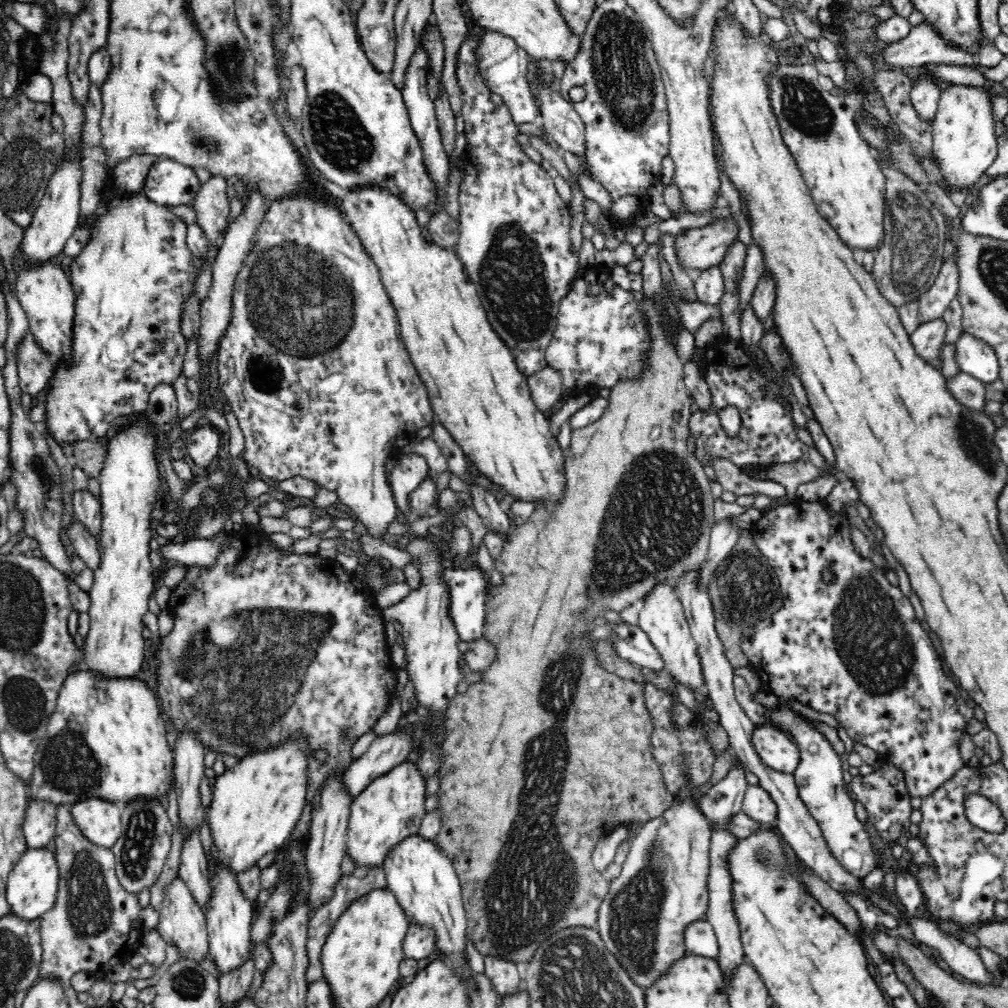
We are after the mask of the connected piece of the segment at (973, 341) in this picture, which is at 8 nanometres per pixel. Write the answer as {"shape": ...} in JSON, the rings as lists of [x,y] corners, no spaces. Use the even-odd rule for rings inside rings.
{"shape":[[[962,331],[954,346],[954,358],[959,372],[973,376],[983,383],[991,383],[999,378],[1000,363],[988,343]]]}

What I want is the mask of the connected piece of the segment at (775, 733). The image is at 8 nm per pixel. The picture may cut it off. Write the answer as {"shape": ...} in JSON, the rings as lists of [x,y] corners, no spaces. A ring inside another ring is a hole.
{"shape":[[[766,724],[755,727],[752,743],[766,766],[793,774],[799,765],[800,749],[784,733]]]}

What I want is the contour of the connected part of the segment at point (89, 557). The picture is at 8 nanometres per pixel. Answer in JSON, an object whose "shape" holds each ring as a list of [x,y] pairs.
{"shape":[[[73,515],[67,535],[76,551],[76,555],[92,570],[100,565],[99,540],[92,536],[82,522]]]}

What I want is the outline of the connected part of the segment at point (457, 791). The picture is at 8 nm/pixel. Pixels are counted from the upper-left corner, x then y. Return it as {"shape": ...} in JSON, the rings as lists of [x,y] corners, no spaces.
{"shape":[[[644,299],[641,302],[641,309],[646,315],[646,321],[649,322],[649,329],[651,332],[651,347],[649,348],[649,357],[647,358],[647,364],[649,367],[647,371],[641,376],[641,379],[637,381],[620,381],[618,384],[615,384],[610,391],[609,396],[609,405],[606,409],[605,415],[600,417],[596,422],[584,426],[584,428],[576,428],[571,432],[571,441],[568,445],[568,449],[565,452],[565,473],[567,478],[567,491],[565,492],[563,501],[552,507],[551,509],[546,509],[546,507],[538,507],[533,512],[532,516],[528,518],[528,521],[523,525],[523,527],[514,527],[513,537],[510,538],[510,542],[504,544],[503,552],[500,552],[500,557],[498,559],[492,559],[492,566],[498,572],[502,572],[504,576],[504,584],[501,586],[495,586],[490,579],[489,573],[480,568],[480,571],[487,576],[487,598],[486,598],[486,618],[484,618],[484,632],[483,636],[492,643],[492,647],[496,650],[496,659],[481,672],[481,679],[475,684],[467,688],[463,693],[458,693],[452,702],[447,708],[447,716],[445,720],[445,737],[443,742],[440,744],[440,764],[438,764],[438,770],[436,770],[435,776],[439,780],[439,787],[436,795],[438,817],[440,817],[440,830],[439,833],[435,836],[433,843],[452,861],[453,867],[459,876],[460,884],[462,887],[462,896],[463,896],[463,905],[465,906],[465,911],[467,912],[467,936],[470,936],[470,942],[475,946],[475,949],[481,954],[482,958],[485,956],[496,956],[504,958],[510,962],[519,963],[519,962],[529,962],[533,957],[536,948],[540,946],[540,942],[544,942],[548,936],[552,936],[556,931],[562,930],[563,928],[575,927],[575,926],[587,926],[588,928],[596,928],[598,919],[600,918],[600,903],[603,901],[605,896],[608,896],[609,893],[609,880],[605,878],[605,875],[598,871],[595,866],[592,864],[591,854],[595,844],[602,838],[604,835],[609,833],[614,827],[618,825],[628,824],[629,821],[636,821],[637,823],[645,823],[649,820],[656,819],[659,816],[662,816],[662,813],[672,804],[675,799],[674,794],[668,793],[668,789],[665,785],[665,778],[663,772],[660,770],[660,765],[657,763],[657,760],[652,754],[652,745],[651,738],[652,733],[654,732],[654,723],[652,715],[648,708],[646,708],[645,703],[645,694],[644,694],[644,685],[636,681],[629,681],[619,676],[616,676],[606,669],[600,667],[597,664],[597,659],[595,658],[595,653],[593,652],[594,641],[588,640],[582,637],[584,631],[590,632],[594,630],[594,618],[600,623],[603,619],[602,612],[604,608],[610,608],[610,610],[615,610],[618,612],[623,608],[626,608],[638,601],[643,601],[646,599],[654,590],[658,584],[664,584],[664,582],[669,582],[671,586],[676,588],[678,586],[678,580],[684,578],[684,573],[690,571],[696,571],[701,568],[702,564],[706,561],[707,553],[709,550],[709,540],[711,536],[711,531],[714,526],[714,496],[710,492],[710,480],[706,473],[704,473],[704,468],[702,463],[696,460],[696,458],[690,453],[688,453],[688,448],[686,447],[686,440],[688,440],[688,432],[690,432],[689,420],[692,416],[690,411],[690,405],[692,403],[691,395],[687,390],[684,380],[684,363],[680,361],[672,341],[668,339],[666,335],[666,329],[662,325],[661,314],[659,310],[652,305],[650,299]]]}

